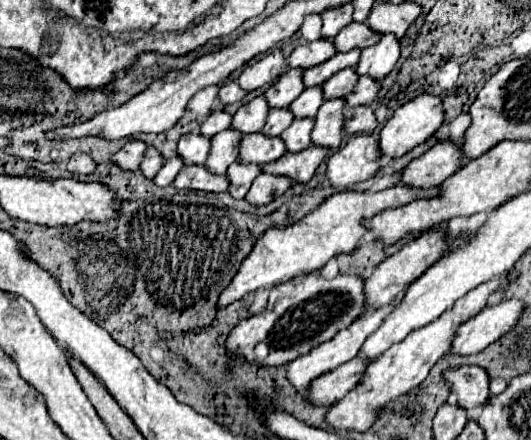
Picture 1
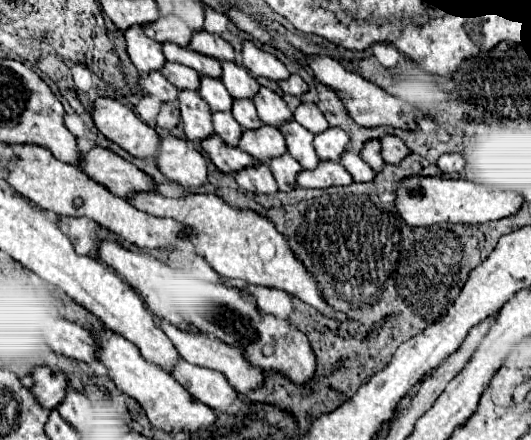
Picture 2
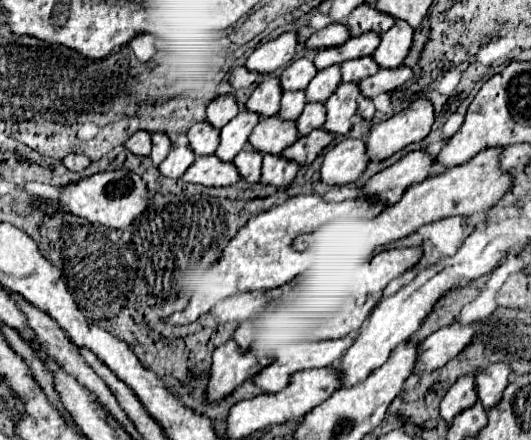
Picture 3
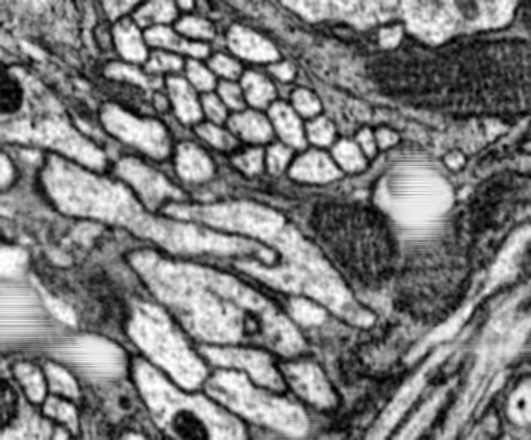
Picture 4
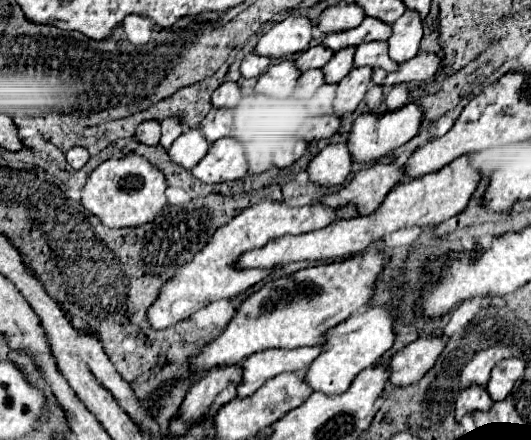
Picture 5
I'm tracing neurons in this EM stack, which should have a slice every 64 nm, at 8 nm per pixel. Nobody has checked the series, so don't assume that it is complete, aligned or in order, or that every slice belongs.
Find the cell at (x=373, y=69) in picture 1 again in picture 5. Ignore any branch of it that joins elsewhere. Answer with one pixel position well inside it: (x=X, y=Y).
(x=408, y=34)

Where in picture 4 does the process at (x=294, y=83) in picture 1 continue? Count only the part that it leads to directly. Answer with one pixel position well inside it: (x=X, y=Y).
(x=223, y=65)

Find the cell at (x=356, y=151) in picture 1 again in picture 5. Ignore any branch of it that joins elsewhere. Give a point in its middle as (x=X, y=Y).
(x=329, y=168)

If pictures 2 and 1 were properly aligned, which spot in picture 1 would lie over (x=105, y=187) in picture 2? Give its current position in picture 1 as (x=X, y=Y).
(x=425, y=187)

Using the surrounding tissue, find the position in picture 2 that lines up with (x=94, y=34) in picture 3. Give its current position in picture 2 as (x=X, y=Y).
(x=436, y=34)

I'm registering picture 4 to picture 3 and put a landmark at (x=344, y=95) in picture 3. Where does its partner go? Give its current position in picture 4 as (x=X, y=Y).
(x=186, y=95)

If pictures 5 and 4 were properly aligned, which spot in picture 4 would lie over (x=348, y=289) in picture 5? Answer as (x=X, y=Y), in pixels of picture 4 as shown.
(x=182, y=289)

